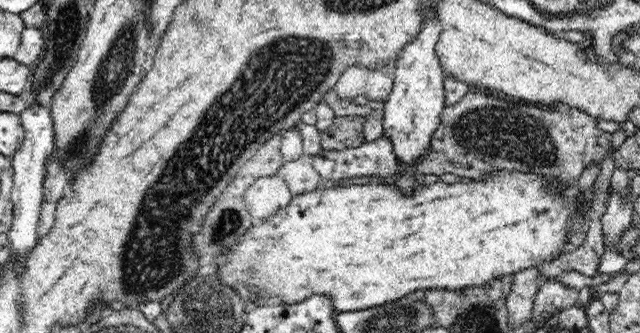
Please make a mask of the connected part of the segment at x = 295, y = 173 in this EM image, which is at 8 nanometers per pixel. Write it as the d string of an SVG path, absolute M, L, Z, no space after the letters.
M305 153L299 159L284 162L280 167L279 176L287 182L293 195L317 189L319 181L323 180L313 167L312 156Z

